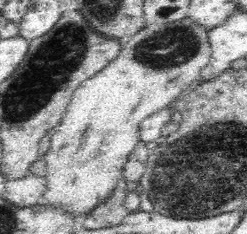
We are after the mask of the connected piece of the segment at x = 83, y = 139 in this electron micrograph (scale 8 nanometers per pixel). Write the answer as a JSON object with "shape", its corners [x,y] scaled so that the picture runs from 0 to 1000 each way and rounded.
{"shape":[[[773,73],[696,98],[587,103],[563,132],[538,137],[478,231],[377,329],[328,346],[296,397],[223,577],[206,585],[202,645],[182,662],[190,825],[174,863],[263,872],[287,897],[352,910],[453,816],[470,782],[502,756],[502,709],[518,667],[567,598],[571,521],[623,474],[692,449],[757,368],[806,342],[814,291],[858,244],[858,197],[842,167],[834,111]]]}

